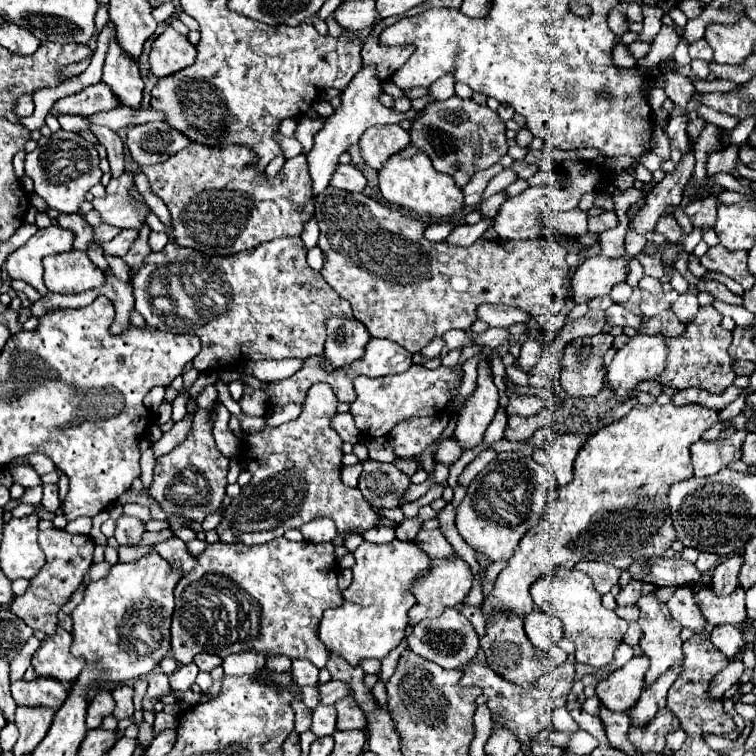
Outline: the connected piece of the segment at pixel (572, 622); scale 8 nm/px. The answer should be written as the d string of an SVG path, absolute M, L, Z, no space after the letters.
M558 570L556 576L538 578L530 588L532 600L550 616L562 620L564 636L576 646L576 660L580 664L594 666L596 670L606 668L614 662L614 652L622 642L628 622L616 616L614 610L606 610L600 602L600 594L594 590L592 580L578 570Z

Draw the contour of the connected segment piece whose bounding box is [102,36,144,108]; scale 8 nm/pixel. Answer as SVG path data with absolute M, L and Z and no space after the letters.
M112 36L108 44L102 80L114 90L124 106L140 106L144 82L138 72L138 62L134 58L128 58L128 54L120 50L120 44L116 44L116 36Z

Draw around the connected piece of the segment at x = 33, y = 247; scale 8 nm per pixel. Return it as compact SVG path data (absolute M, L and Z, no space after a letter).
M56 224L38 230L26 244L22 244L18 250L14 250L6 262L4 270L10 278L24 280L30 286L34 286L42 296L48 292L42 282L42 258L50 254L60 254L72 250L74 232L60 228Z

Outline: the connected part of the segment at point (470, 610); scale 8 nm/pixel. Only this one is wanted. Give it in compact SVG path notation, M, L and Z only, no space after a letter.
M463 602L457 604L455 608L472 624L480 637L485 634L486 618L483 616L480 607Z

